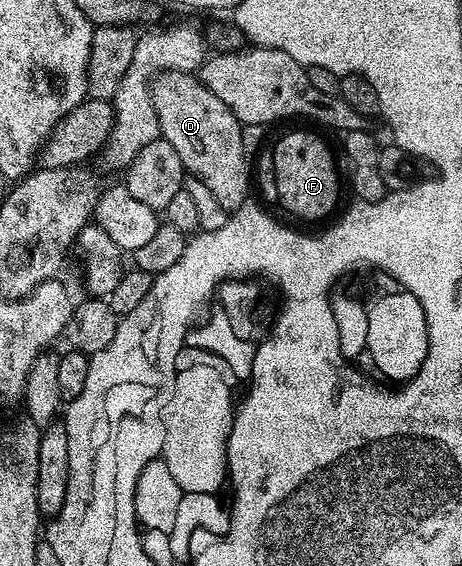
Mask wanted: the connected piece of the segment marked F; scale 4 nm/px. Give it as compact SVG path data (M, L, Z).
M290 130L275 144L274 190L283 208L306 222L326 218L334 209L339 209L338 166L320 135L310 130Z

